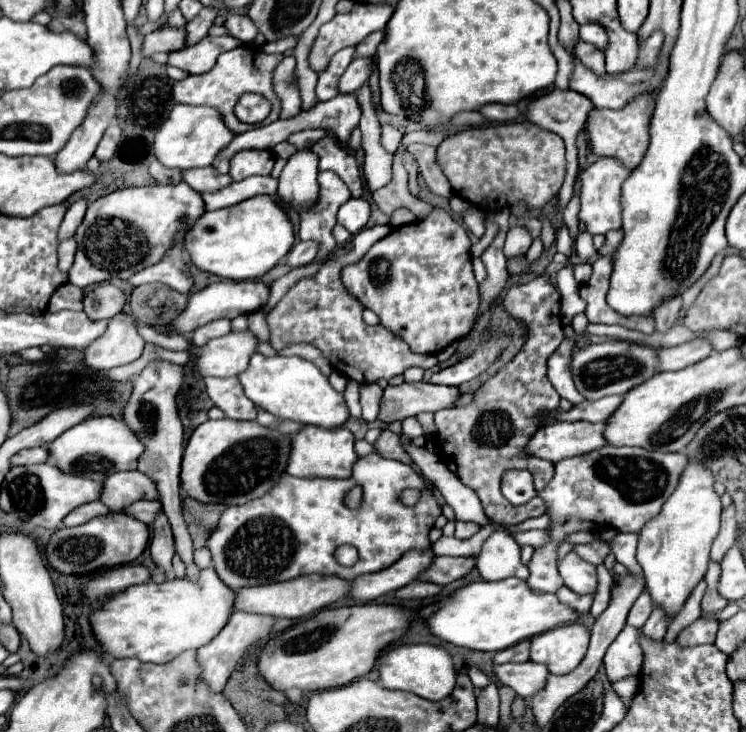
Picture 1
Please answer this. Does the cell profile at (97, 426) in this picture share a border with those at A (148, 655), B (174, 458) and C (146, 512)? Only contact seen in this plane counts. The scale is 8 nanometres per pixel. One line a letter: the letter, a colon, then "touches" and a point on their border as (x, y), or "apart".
A: apart
B: touches (137, 439)
C: apart

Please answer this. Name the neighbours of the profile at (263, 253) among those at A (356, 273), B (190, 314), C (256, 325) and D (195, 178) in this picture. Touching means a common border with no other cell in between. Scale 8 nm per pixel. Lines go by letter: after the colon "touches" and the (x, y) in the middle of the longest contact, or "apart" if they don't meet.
A: apart
B: touches (237, 280)
C: apart
D: apart

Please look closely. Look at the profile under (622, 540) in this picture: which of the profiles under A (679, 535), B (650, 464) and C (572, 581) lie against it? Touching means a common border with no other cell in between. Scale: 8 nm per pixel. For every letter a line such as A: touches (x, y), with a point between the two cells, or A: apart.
A: touches (636, 554)
B: touches (627, 532)
C: apart

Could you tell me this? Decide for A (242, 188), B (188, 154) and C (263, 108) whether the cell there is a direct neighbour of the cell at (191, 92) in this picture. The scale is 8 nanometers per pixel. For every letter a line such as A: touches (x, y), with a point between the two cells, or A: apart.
A: apart
B: touches (211, 107)
C: touches (255, 93)

